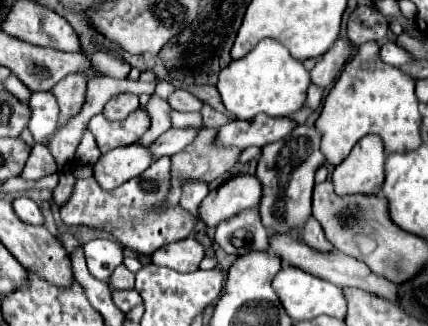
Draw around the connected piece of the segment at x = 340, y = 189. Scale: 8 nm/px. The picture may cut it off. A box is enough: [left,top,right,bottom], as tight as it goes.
[333,135,385,195]

